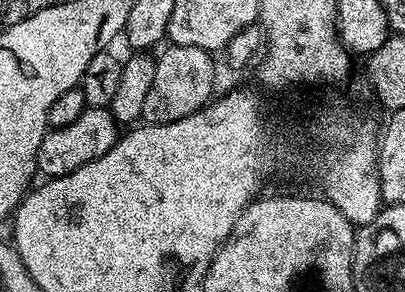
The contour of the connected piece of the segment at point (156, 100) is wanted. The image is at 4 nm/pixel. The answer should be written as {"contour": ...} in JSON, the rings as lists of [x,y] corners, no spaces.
{"contour":[[[171,44],[163,53],[155,56],[157,70],[153,73],[153,86],[145,98],[142,119],[148,124],[168,124],[181,118],[189,118],[209,103],[215,88],[215,64],[212,53],[197,46]]]}

